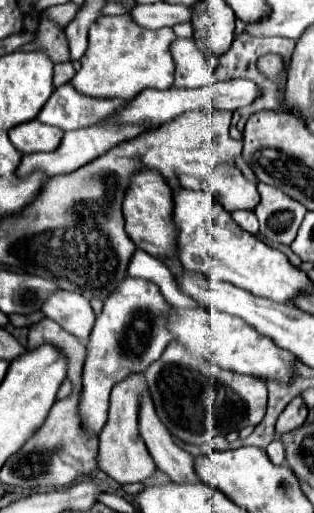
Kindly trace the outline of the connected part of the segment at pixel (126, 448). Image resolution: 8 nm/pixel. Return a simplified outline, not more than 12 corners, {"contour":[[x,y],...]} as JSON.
{"contour":[[143,372],[111,392],[97,466],[119,484],[157,470],[139,436]]}

